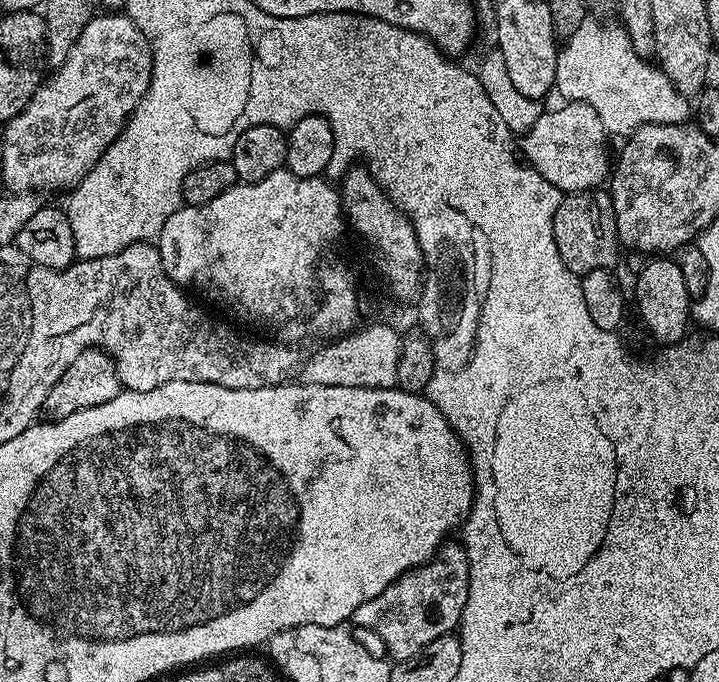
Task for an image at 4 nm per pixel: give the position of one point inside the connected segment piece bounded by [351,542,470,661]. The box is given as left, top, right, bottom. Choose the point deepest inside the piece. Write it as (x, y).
(426, 602)

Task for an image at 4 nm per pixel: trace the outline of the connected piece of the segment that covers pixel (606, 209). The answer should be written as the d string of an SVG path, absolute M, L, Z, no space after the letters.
M603 187L565 195L557 203L554 215L554 242L562 262L566 262L566 270L578 277L590 274L590 270L615 269L622 245L611 195Z

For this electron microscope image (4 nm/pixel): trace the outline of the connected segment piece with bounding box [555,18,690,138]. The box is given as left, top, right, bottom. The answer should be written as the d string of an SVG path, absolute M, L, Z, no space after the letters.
M587 18L578 26L574 34L570 34L563 41L558 51L555 91L560 92L561 101L584 101L592 106L601 118L609 137L612 138L616 136L627 138L641 124L683 124L690 116L689 97L682 95L655 63L634 54L634 46L630 46L630 38L623 27L616 22L603 24L600 20Z

